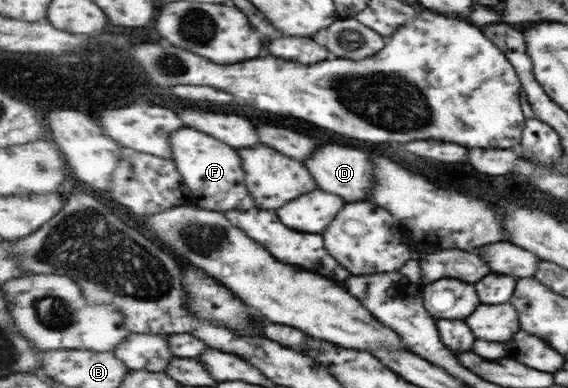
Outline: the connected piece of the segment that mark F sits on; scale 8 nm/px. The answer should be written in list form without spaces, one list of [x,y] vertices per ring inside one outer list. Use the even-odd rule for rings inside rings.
[[[190,127],[175,133],[170,143],[174,149],[174,164],[195,195],[195,204],[199,208],[224,213],[258,208],[247,188],[247,172],[243,169],[243,158],[237,148]]]

